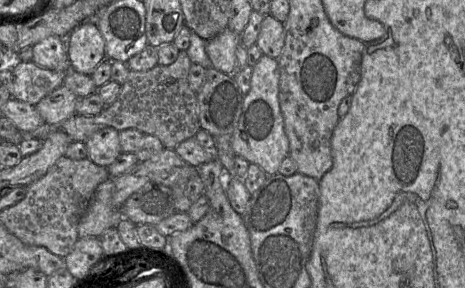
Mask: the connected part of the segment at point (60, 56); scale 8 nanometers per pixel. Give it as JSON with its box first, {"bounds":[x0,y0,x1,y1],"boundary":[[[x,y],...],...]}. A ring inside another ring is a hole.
{"bounds":[32,36,71,71],"boundary":[[[49,36],[35,44],[32,49],[32,61],[37,65],[54,71],[71,70],[64,38]]]}

